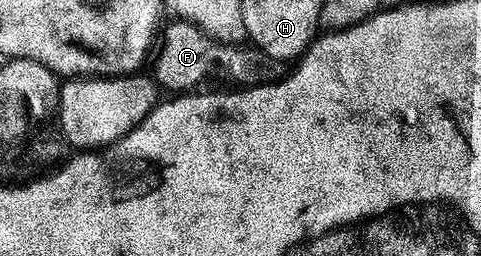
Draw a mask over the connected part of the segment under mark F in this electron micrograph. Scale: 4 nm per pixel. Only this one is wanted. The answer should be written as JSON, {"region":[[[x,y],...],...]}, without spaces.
{"region":[[[175,21],[175,22],[176,23],[170,24],[169,27],[167,24],[167,26],[163,28],[162,38],[159,40],[159,43],[158,43],[158,50],[155,52],[155,55],[154,55],[154,63],[156,59],[156,72],[154,72],[154,78],[157,84],[159,84],[161,88],[163,88],[163,90],[164,90],[164,87],[166,90],[168,90],[168,93],[191,92],[193,89],[199,88],[196,86],[198,86],[199,83],[202,82],[203,79],[207,77],[207,75],[226,75],[228,78],[233,79],[233,81],[236,82],[233,84],[236,84],[236,85],[259,85],[261,83],[279,83],[280,80],[283,79],[286,74],[286,63],[284,61],[271,59],[270,56],[268,56],[266,52],[257,49],[255,46],[237,45],[235,43],[218,43],[209,39],[208,36],[204,34],[204,32],[199,31],[197,27],[194,26],[192,23],[186,23],[183,21]]]}

